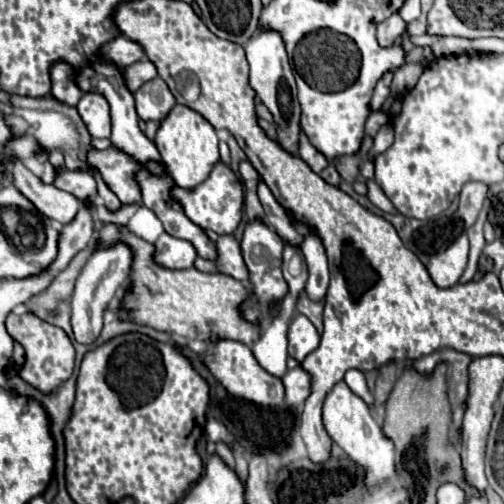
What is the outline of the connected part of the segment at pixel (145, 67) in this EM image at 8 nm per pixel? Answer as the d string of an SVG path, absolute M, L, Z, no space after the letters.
M150 60L146 62L136 62L136 64L130 64L124 68L124 82L128 86L128 90L132 90L132 94L148 80L152 80L156 76L156 68L152 66Z

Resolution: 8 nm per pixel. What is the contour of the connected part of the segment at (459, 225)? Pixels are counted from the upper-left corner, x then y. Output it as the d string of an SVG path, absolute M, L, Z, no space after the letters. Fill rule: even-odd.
M468 182L462 188L462 192L460 192L458 210L450 218L438 218L434 222L428 222L420 230L416 230L412 234L412 238L406 242L406 246L428 268L428 272L430 272L430 276L432 276L436 286L450 288L462 276L462 272L466 268L466 262L468 262L468 236L466 236L466 230L476 222L486 194L488 194L488 186L486 184L482 184L482 182Z

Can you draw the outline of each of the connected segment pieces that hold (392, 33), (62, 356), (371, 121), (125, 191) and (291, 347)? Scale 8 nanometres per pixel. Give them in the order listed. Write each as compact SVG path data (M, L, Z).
M392 14L392 18L384 20L380 26L382 26L382 34L384 34L384 36L380 36L380 40L378 40L380 46L392 46L394 40L404 34L404 28L406 28L404 20L400 18L400 14Z
M26 312L20 316L8 314L6 330L26 350L26 362L20 370L20 374L26 382L30 382L32 386L36 386L42 392L50 392L54 386L60 386L64 380L70 378L70 374L74 370L74 346L62 328L52 326L52 324L36 318L34 314Z
M381 111L371 113L365 124L365 134L374 137L380 127L385 125L387 121L385 113Z
M110 146L108 150L90 150L88 164L102 172L104 182L120 198L122 204L140 200L140 186L134 180L134 172L140 168L138 162L128 158L124 152Z
M302 314L294 316L288 328L288 354L294 360L302 362L318 346L320 346L320 334L316 332L314 324Z

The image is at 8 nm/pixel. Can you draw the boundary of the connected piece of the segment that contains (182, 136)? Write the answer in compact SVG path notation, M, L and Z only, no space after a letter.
M182 104L174 106L172 112L168 114L168 118L162 122L154 144L174 180L174 184L180 188L194 190L200 182L204 182L204 178L208 178L208 174L212 172L212 166L216 166L220 162L216 130L212 128L212 124L206 118L202 118L198 112L194 112Z

